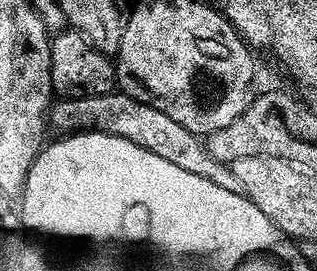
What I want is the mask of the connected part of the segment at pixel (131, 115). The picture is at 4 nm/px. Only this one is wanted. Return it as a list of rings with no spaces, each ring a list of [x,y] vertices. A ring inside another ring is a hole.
[[[112,91],[105,95],[56,100],[49,109],[49,125],[50,128],[55,128],[56,134],[59,135],[108,133],[121,139],[129,139],[129,143],[137,143],[145,147],[145,151],[153,151],[153,155],[169,159],[171,167],[193,171],[193,175],[201,175],[201,179],[209,179],[209,183],[217,183],[217,187],[225,187],[225,191],[239,192],[239,184],[230,164],[213,159],[200,134],[185,131],[185,127],[181,127],[181,123],[176,123],[174,119],[169,119],[165,111],[157,111],[157,107],[149,107],[149,103],[141,103],[125,92]]]

